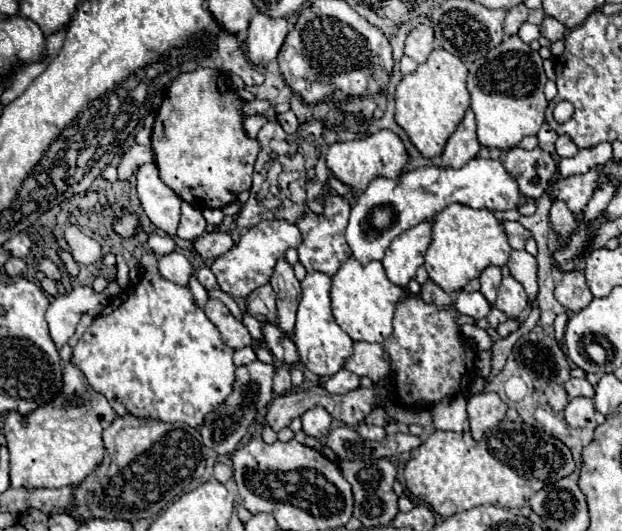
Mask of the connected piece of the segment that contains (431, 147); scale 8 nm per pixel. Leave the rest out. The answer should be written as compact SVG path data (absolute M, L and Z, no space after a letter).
M434 49L426 63L418 65L416 71L404 75L404 79L398 83L398 87L396 87L396 121L424 157L438 157L442 153L448 137L456 131L458 123L462 121L464 113L468 111L470 93L466 89L466 77L468 77L468 69L466 69L464 61L460 61L460 57L448 53L446 49Z

